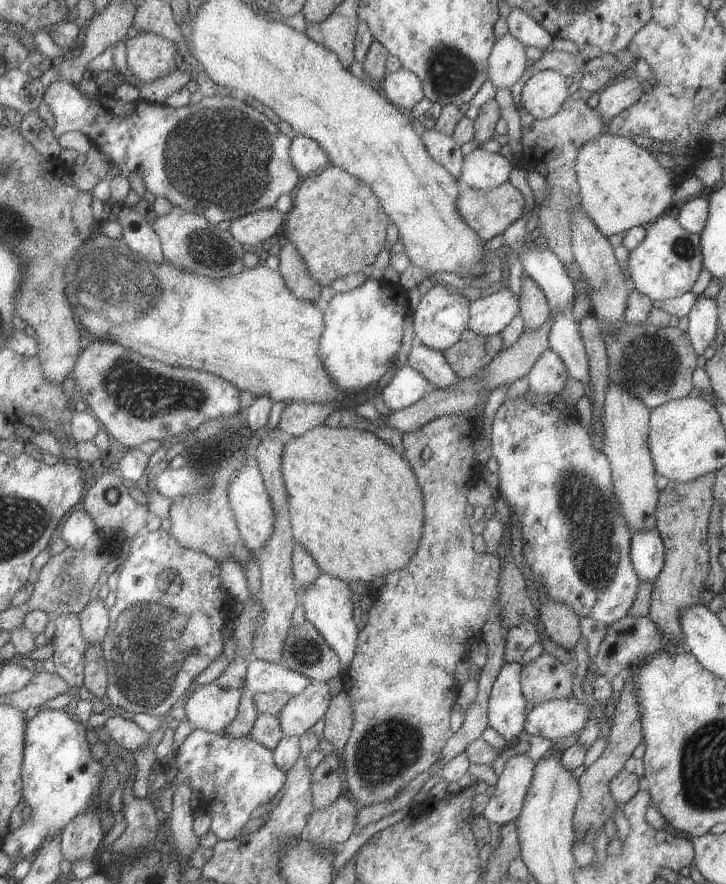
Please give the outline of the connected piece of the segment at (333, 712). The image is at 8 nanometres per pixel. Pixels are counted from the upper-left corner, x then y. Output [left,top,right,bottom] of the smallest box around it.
[321,688,354,753]

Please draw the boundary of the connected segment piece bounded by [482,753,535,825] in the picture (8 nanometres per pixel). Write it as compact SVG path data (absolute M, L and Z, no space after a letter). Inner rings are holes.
M525 753L515 754L504 762L494 791L482 811L489 823L505 824L518 817L529 788L535 764Z

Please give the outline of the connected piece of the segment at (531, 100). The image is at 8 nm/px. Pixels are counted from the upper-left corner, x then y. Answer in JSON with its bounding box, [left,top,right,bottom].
[519,69,567,119]

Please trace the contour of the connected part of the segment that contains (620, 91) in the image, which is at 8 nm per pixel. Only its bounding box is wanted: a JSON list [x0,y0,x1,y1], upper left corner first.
[595,77,647,122]

